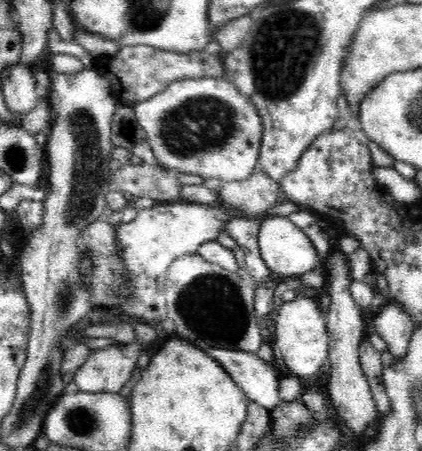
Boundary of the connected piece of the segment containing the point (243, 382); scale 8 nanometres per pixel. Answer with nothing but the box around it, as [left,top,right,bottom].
[205,346,281,410]

